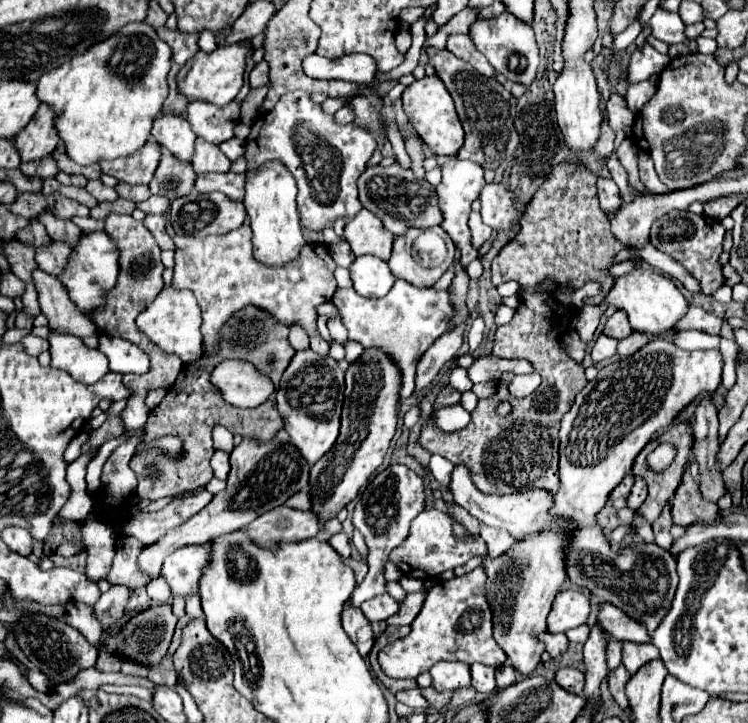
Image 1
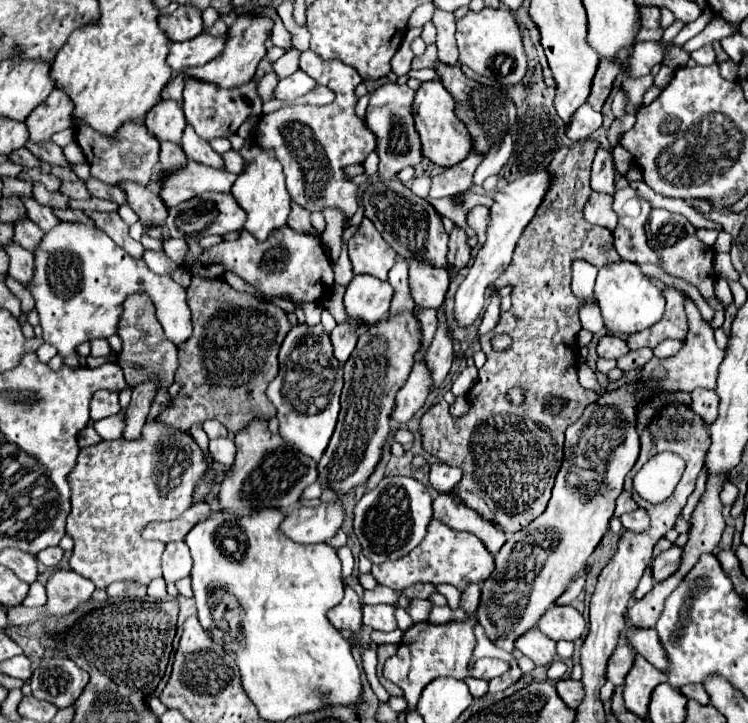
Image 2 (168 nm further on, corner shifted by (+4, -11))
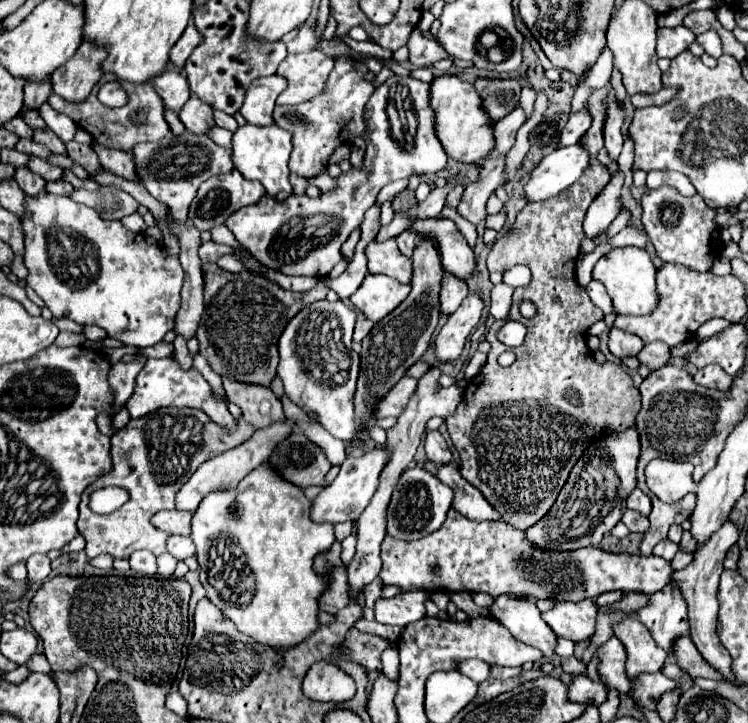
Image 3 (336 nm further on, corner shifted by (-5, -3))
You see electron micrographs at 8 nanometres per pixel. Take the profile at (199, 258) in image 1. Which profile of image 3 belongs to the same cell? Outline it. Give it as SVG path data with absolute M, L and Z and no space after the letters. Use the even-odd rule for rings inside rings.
M391 76L385 84L375 88L365 106L363 118L367 130L363 138L367 152L361 168L351 168L349 172L337 176L335 190L321 192L317 198L291 194L279 202L273 196L263 196L257 204L233 212L225 220L225 226L243 248L273 270L281 270L287 276L327 276L329 270L339 264L341 244L361 226L365 210L375 204L375 198L385 184L413 174L435 174L445 168L449 156L435 134L435 112L429 100L429 84L411 76ZM391 84L397 88L397 102L403 102L405 114L415 118L415 124L405 126L403 142L393 138L391 122L387 118Z

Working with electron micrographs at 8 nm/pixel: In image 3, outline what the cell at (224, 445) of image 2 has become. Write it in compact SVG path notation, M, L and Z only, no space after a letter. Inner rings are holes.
M151 358L151 360L147 360L143 370L135 378L135 392L127 400L127 410L129 410L131 418L139 418L139 416L145 416L149 412L155 412L157 408L165 408L165 406L199 408L217 424L231 428L231 430L235 428L233 416L227 410L227 400L217 396L213 392L213 388L209 386L209 382L195 368L183 370L177 360L171 360L171 358L155 360L155 358Z

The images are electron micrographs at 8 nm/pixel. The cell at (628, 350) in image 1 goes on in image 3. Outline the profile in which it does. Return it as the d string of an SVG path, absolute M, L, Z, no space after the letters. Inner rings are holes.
M651 342L647 344L639 354L637 358L641 360L643 366L647 366L649 370L659 370L663 366L667 366L669 358L671 358L671 350L667 348L667 344L663 342Z

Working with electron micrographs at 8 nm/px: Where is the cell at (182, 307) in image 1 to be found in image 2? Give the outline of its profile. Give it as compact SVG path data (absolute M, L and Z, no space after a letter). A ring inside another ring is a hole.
M60 222L54 232L46 232L42 244L38 246L38 252L34 252L34 266L36 276L34 282L28 286L36 300L36 310L40 312L40 326L44 330L44 342L52 344L58 354L64 358L64 366L86 366L86 358L78 354L78 346L82 342L94 340L96 336L112 336L118 326L118 316L122 302L132 292L146 292L150 294L154 302L156 317L168 340L172 340L176 346L184 344L192 336L192 314L186 304L186 290L176 284L170 276L158 276L148 270L148 266L142 260L130 258L110 236L106 236L98 228L86 228L82 224L70 224Z

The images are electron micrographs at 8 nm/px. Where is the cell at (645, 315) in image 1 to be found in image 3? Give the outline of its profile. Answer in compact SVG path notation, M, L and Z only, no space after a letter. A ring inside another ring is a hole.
M625 246L625 248L613 248L607 256L603 256L595 268L593 268L593 280L599 280L609 296L613 298L613 306L619 314L647 314L653 312L657 304L657 292L655 292L655 266L643 248Z

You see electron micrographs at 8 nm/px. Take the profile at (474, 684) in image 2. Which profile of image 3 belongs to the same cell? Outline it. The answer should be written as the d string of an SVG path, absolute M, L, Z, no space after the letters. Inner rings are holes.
M471 658L471 660L459 660L457 670L461 674L469 676L471 680L475 680L477 684L481 684L483 680L489 678L489 664L483 662L483 660L475 660L475 658Z

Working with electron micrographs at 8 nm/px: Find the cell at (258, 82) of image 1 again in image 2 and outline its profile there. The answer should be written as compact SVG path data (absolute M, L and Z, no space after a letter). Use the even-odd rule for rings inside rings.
M296 48L288 50L280 60L276 60L272 64L272 72L278 76L278 78L286 78L290 76L292 72L298 70L298 58L300 58L300 52Z

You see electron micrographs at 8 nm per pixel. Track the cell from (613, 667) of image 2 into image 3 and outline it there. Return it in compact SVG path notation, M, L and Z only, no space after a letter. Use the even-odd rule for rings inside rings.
M613 636L609 638L597 652L599 656L599 664L597 664L597 672L601 676L601 682L609 688L609 690L617 690L627 694L629 692L629 678L627 672L623 668L627 652L623 652L623 644L619 644L619 640Z

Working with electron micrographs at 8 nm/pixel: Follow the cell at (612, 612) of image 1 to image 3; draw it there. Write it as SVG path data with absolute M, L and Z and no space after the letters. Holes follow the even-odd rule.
M691 638L679 640L679 644L675 644L675 660L681 666L681 670L685 670L689 676L725 680L721 672L717 672L711 664L707 664L707 660L699 654Z

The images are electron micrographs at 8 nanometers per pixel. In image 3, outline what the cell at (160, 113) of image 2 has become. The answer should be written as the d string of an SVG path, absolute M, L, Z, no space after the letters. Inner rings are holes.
M165 70L159 76L153 78L153 86L159 92L159 96L165 102L165 108L179 112L179 108L187 102L191 90L187 84L187 78L183 72L177 70Z

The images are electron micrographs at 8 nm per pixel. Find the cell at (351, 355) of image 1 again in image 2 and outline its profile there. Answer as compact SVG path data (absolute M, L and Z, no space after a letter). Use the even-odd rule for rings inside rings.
M340 324L332 330L330 342L332 342L332 348L334 348L334 356L338 358L340 364L344 364L348 360L348 356L352 354L356 340L358 340L358 332L350 324Z

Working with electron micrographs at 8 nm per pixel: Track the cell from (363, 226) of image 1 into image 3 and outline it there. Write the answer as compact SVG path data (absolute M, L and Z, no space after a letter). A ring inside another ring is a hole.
M373 240L373 242L369 242L365 252L367 252L371 274L385 274L403 284L409 284L411 274L413 274L411 258L407 258L399 252L395 240L387 240L387 242Z

